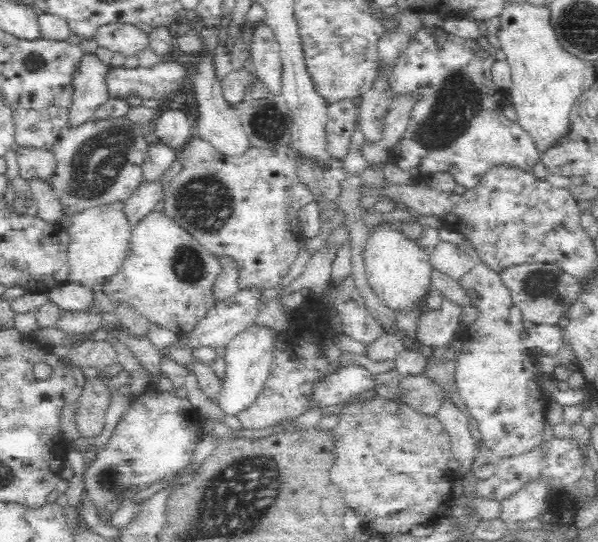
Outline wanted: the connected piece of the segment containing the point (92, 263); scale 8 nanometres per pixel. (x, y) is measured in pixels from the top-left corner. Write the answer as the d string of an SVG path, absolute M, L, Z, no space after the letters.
M120 198L116 202L92 206L66 220L64 230L70 237L67 246L69 280L97 288L104 279L118 270L131 237L132 224L125 211L126 205L127 198Z

